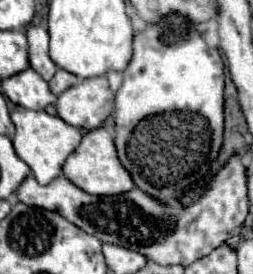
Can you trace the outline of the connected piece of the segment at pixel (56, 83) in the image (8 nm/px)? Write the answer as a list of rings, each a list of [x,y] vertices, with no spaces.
[[[59,69],[59,71],[55,73],[55,77],[49,81],[49,89],[51,89],[53,95],[59,95],[59,93],[63,93],[65,89],[73,87],[77,81],[79,81],[79,79],[77,79],[73,73],[69,73],[69,71],[65,71],[65,69]]]

